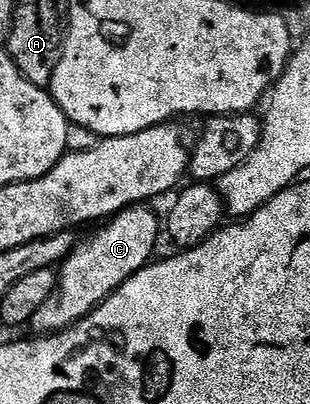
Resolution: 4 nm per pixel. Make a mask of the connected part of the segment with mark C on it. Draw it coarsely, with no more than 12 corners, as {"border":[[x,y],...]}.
{"border":[[134,206],[74,243],[28,327],[52,336],[154,259],[163,224]]}

